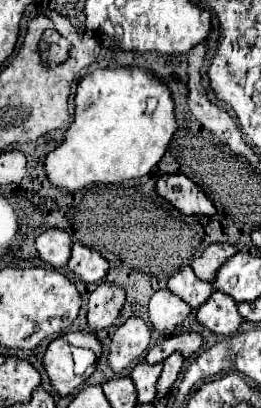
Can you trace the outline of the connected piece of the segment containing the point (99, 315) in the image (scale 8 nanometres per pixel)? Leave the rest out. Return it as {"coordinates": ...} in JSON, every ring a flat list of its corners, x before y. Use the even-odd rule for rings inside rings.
{"coordinates":[[99,285,87,303,87,325,91,331,113,325,125,303,125,291,113,285]]}

